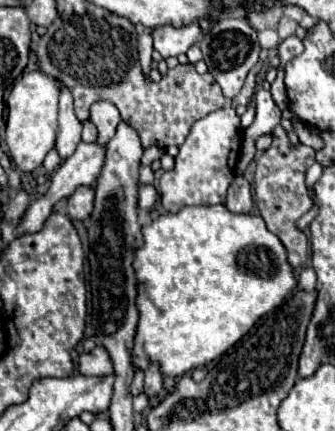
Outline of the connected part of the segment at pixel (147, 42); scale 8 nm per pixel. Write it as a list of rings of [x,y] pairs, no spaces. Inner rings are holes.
[[[143,29],[139,35],[139,59],[141,59],[141,67],[143,73],[149,75],[149,67],[151,67],[151,53],[153,53],[153,37],[149,29]]]

